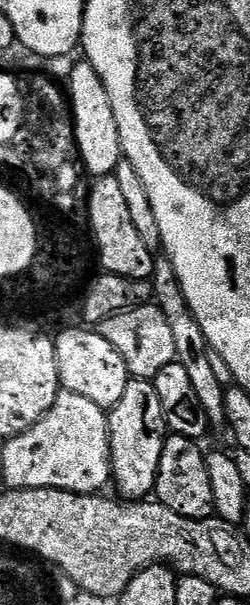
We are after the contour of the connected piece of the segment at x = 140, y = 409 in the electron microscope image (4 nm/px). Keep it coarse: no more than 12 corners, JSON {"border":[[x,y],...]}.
{"border":[[130,379],[107,415],[112,483],[156,489],[167,435],[159,394]]}

